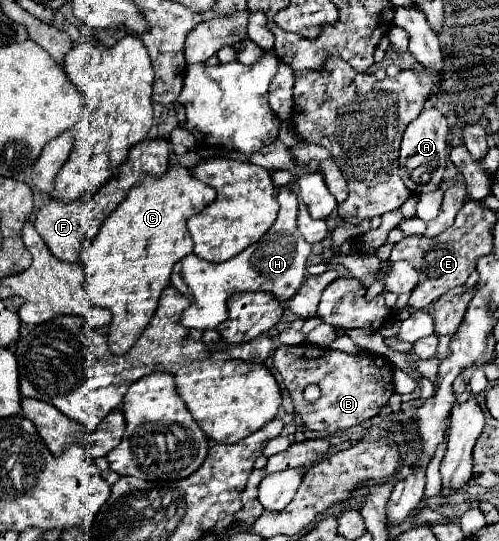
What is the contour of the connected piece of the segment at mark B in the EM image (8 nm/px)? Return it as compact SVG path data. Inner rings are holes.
M309 345L299 347L279 347L273 355L273 365L281 373L295 411L301 415L303 423L311 431L335 433L349 429L377 417L381 409L389 403L393 389L393 363L375 353L343 353L333 349L319 349ZM315 383L321 389L321 397L313 403L303 399L303 389Z

